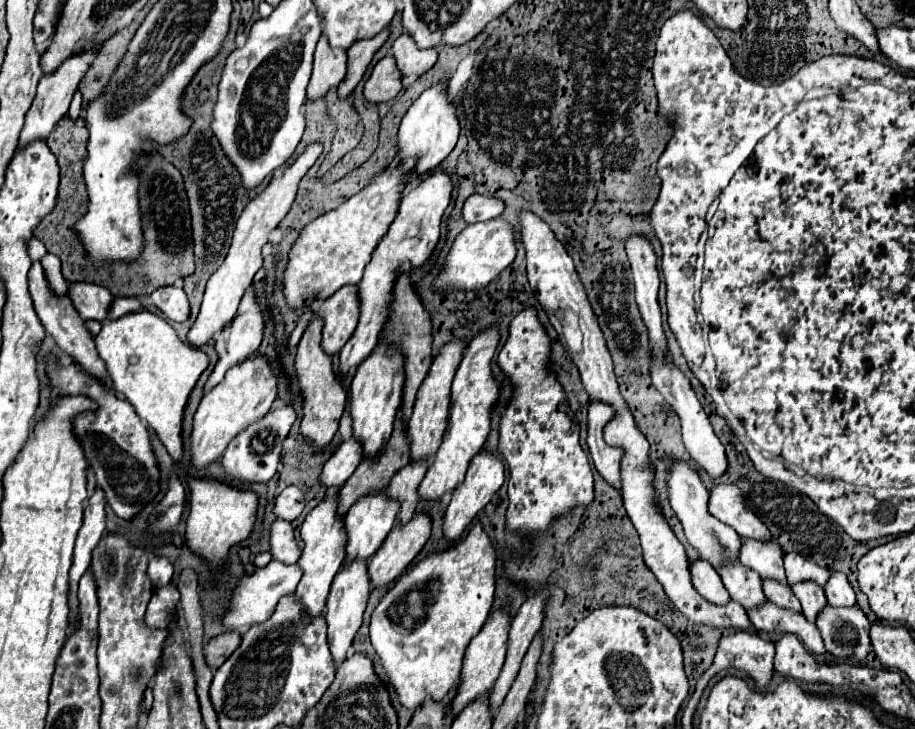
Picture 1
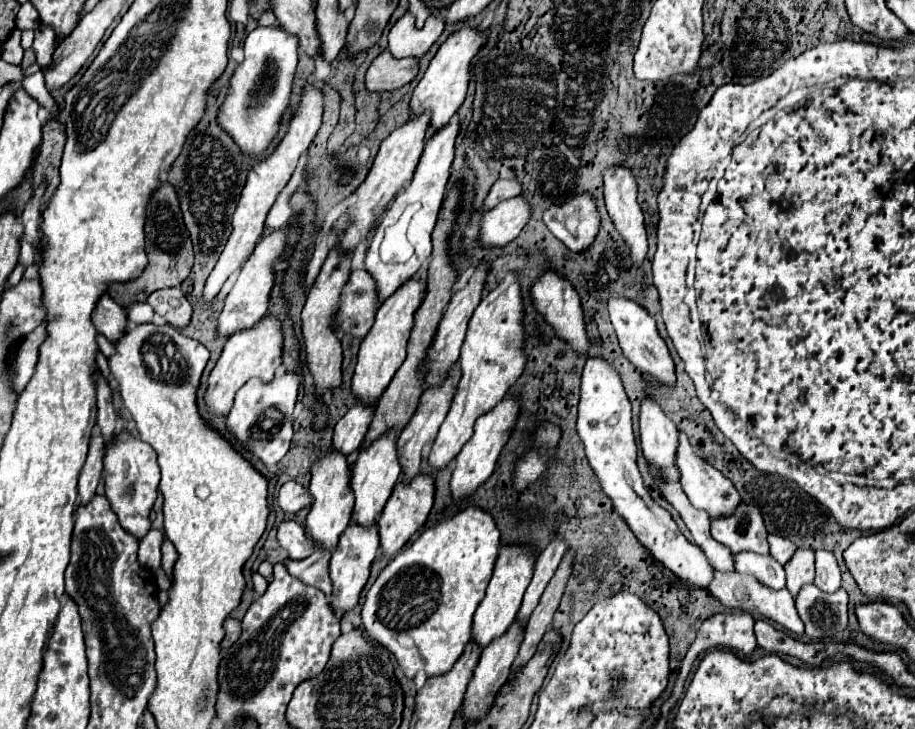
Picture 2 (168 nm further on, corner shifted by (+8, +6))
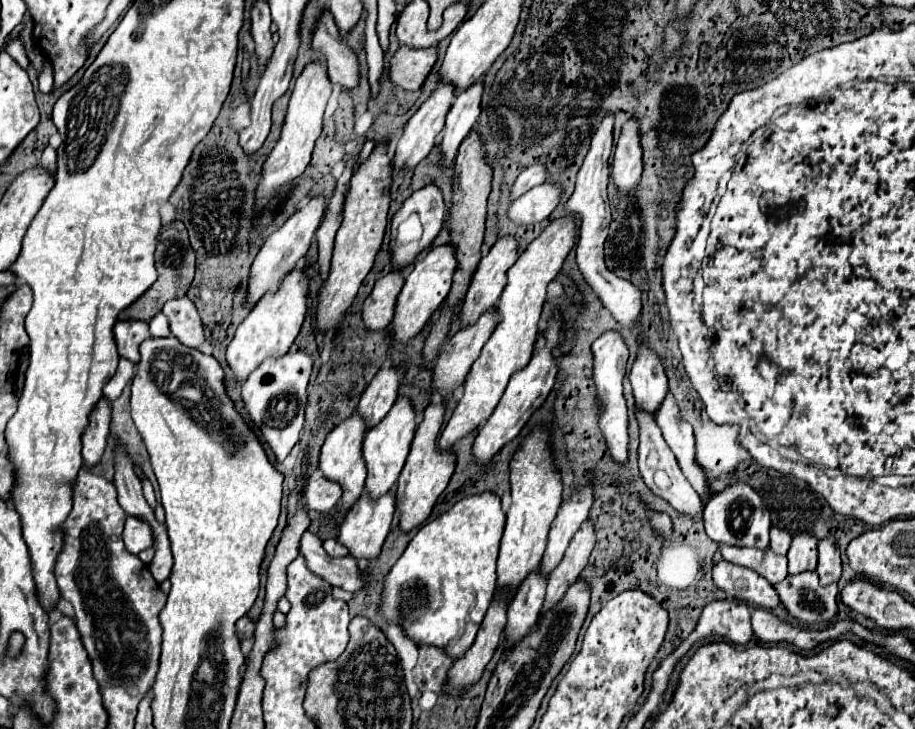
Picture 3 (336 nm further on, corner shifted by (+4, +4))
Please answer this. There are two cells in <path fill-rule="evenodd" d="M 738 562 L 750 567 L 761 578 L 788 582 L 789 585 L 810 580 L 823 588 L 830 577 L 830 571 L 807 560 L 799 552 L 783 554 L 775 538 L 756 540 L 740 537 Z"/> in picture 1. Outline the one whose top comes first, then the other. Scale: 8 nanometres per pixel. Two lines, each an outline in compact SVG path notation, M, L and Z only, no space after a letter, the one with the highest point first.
M740 537L738 562L750 567L761 578L786 582L784 554L775 538L756 540Z
M796 551L784 554L784 571L786 573L786 582L789 585L810 580L823 588L824 583L827 583L830 577L830 571L816 565L811 560L807 560L806 557Z

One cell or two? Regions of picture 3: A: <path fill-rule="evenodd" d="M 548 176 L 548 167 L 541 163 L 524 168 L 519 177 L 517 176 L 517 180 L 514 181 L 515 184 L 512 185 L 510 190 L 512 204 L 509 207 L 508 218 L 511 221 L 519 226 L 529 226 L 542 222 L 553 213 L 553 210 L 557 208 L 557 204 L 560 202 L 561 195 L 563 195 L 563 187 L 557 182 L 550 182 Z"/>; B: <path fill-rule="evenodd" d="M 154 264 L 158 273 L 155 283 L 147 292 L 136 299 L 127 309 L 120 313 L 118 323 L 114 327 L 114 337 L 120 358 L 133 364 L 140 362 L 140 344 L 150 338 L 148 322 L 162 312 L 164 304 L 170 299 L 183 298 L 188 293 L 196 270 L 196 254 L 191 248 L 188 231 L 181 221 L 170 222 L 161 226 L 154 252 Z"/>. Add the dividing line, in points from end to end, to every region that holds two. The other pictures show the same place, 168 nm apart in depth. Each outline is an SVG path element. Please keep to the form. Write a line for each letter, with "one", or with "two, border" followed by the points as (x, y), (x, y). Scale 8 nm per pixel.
A: two, border (548, 181), (532, 186), (512, 200)
B: two, border (119, 320), (142, 320), (147, 322)

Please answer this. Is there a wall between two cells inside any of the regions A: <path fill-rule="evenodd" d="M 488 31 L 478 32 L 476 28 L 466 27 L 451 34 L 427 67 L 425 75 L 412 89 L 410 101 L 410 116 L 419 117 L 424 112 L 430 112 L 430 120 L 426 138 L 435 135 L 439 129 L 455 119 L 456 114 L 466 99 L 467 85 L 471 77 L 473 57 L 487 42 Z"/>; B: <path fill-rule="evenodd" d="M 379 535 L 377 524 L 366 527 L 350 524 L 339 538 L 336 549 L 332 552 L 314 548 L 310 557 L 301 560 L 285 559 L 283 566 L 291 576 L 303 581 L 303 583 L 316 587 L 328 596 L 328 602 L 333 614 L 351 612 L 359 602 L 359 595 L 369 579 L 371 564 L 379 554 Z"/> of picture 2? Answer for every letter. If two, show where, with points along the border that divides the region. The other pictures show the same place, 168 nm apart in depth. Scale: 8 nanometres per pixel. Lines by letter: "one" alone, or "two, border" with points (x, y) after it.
A: one
B: two, border (332, 553), (328, 560), (328, 576), (331, 583), (331, 590), (328, 596)

